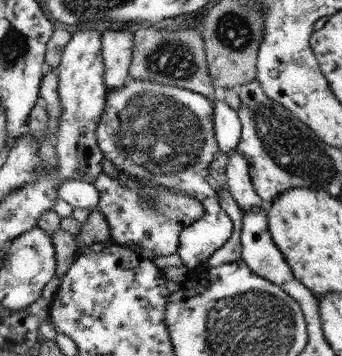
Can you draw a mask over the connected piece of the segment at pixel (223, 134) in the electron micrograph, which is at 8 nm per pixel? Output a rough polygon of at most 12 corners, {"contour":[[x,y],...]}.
{"contour":[[214,102],[215,136],[220,151],[236,153],[241,138],[237,111]]}

